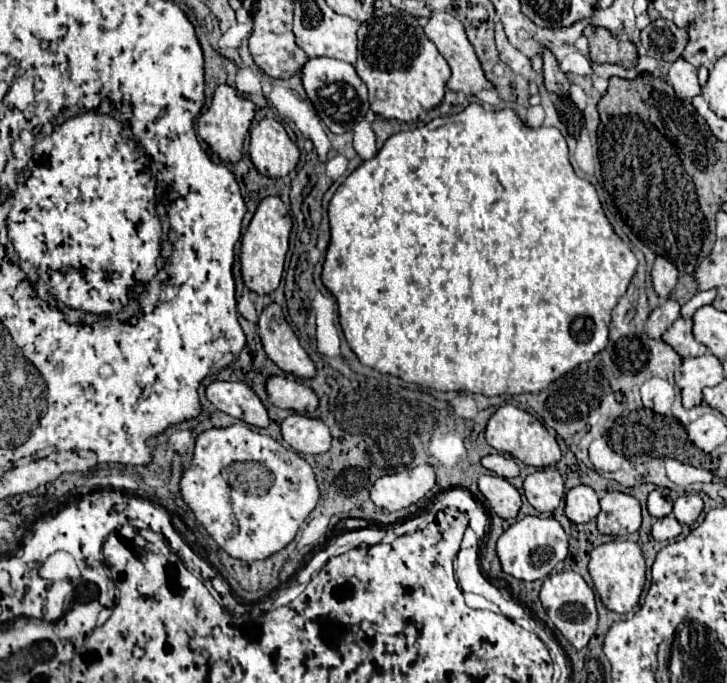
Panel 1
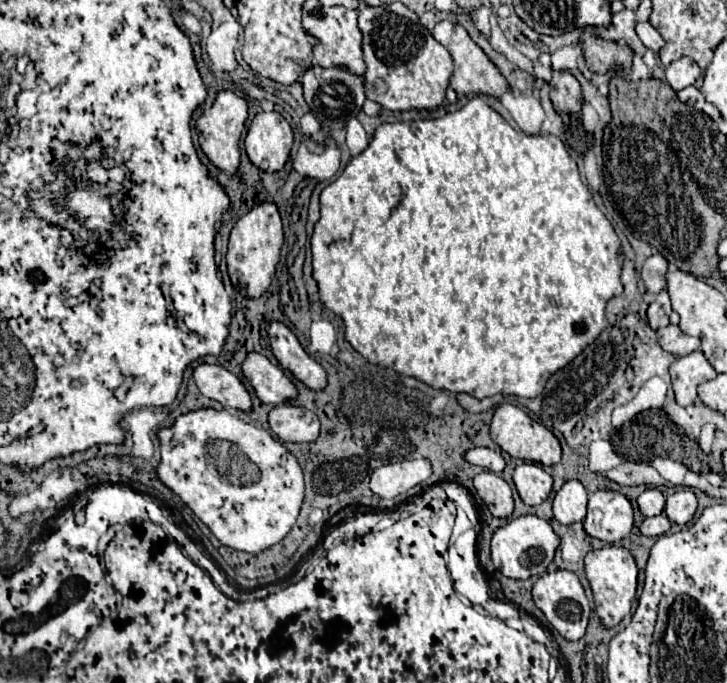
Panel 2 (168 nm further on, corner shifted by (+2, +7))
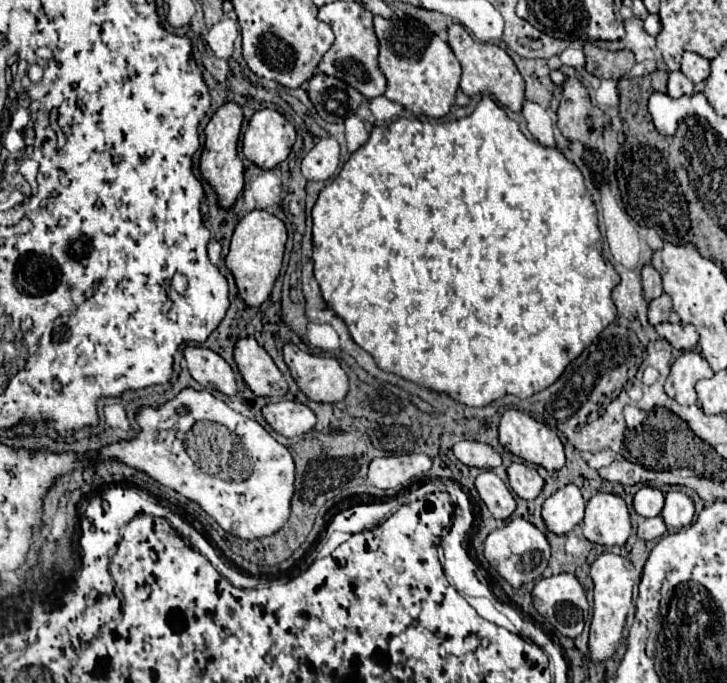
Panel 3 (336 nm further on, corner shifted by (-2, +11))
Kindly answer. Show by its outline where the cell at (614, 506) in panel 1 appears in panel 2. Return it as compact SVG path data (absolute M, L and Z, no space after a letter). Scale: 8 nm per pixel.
M613 490L589 494L585 532L603 542L617 542L629 536L633 528L633 506L629 498Z

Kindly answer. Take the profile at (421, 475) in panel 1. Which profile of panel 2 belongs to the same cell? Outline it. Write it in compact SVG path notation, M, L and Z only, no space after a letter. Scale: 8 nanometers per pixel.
M425 458L403 460L375 468L371 474L371 490L381 498L395 498L431 476L431 464Z

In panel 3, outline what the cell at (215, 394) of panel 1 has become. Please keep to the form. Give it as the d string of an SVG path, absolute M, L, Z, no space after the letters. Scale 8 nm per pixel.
M187 346L183 350L189 374L203 386L203 388L213 388L223 392L225 396L237 394L237 384L235 384L235 374L231 366L213 350L205 346Z

